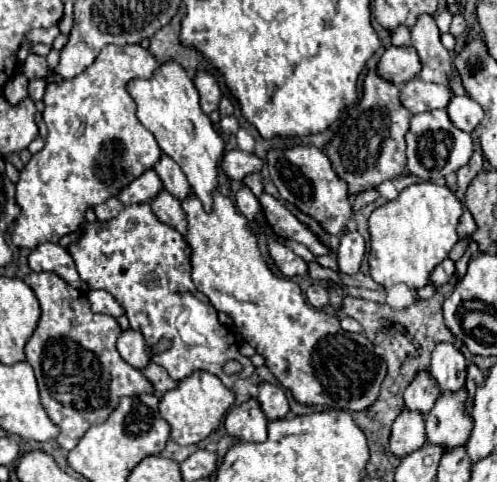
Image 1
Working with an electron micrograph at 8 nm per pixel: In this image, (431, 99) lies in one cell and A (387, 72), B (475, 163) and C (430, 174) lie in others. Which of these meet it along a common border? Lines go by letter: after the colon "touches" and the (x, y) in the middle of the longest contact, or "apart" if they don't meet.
A: touches (408, 81)
B: apart
C: touches (429, 110)

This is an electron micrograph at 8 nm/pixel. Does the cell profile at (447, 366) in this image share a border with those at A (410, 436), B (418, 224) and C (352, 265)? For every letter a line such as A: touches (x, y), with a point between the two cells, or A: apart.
A: apart
B: apart
C: apart

